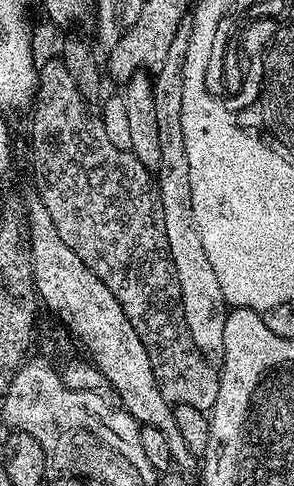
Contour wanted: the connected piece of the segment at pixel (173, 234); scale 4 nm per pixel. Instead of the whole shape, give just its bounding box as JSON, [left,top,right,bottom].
[152,26,230,353]

